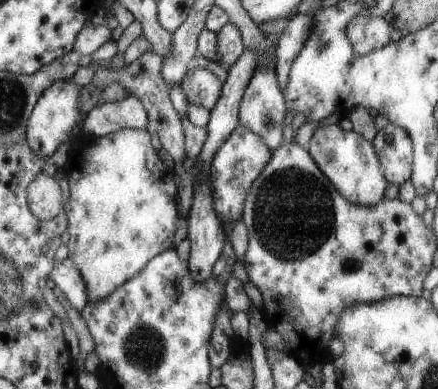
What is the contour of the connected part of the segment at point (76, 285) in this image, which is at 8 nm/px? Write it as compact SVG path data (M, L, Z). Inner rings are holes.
M69 257L61 262L53 261L48 282L58 293L65 294L66 301L70 306L83 314L85 306L89 303L87 284L81 276L81 271Z

